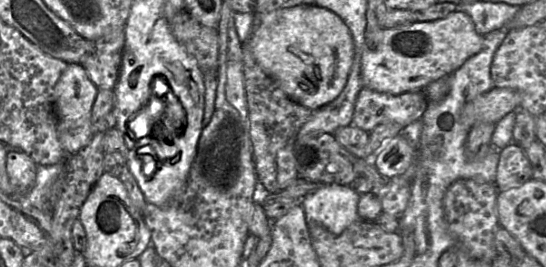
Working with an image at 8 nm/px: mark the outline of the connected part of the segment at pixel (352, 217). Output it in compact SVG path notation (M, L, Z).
M324 184L308 194L300 205L306 222L319 223L333 234L341 234L352 223L360 220L357 212L361 194L349 186Z

